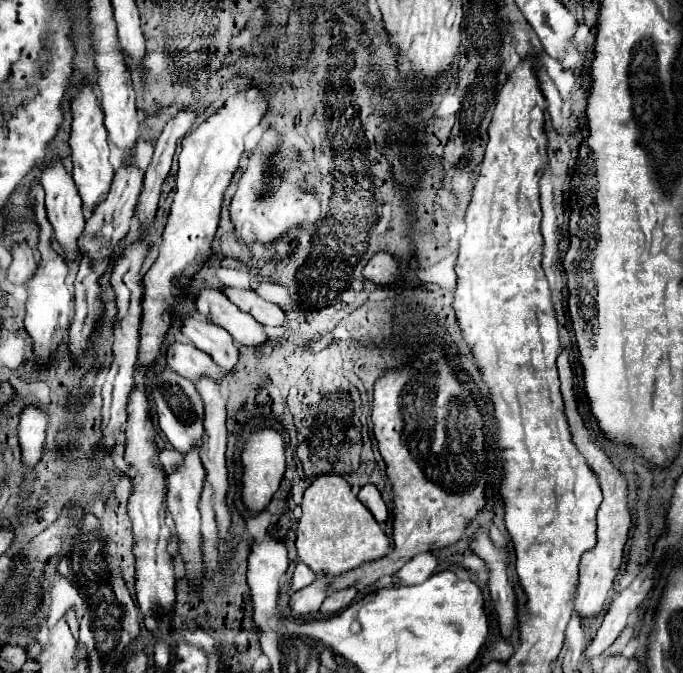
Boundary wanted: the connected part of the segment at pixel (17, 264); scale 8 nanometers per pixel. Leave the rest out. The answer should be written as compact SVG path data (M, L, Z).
M18 245L12 253L12 265L8 273L8 281L14 285L26 285L28 279L32 279L36 271L36 257L28 245Z

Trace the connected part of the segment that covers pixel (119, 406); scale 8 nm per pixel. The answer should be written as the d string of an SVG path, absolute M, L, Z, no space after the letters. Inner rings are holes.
M134 243L130 247L124 249L122 257L116 261L112 277L110 277L110 285L116 293L116 307L118 307L118 315L116 315L116 325L114 325L114 341L112 341L112 349L114 349L114 361L112 367L104 379L102 385L102 399L104 399L104 407L102 407L102 445L104 447L112 447L114 445L114 429L124 427L126 423L126 403L128 403L128 395L132 391L132 375L134 375L134 365L136 365L136 353L138 353L138 329L140 329L140 317L142 317L142 281L140 281L140 269L142 263L148 255L148 243Z

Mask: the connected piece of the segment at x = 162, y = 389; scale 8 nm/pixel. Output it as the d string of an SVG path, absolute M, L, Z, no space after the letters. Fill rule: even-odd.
M164 371L152 381L152 397L156 403L156 413L160 421L160 429L172 443L172 447L186 455L192 449L202 447L202 435L204 435L204 403L200 399L200 393L192 381L186 381L184 377L178 377L172 371Z

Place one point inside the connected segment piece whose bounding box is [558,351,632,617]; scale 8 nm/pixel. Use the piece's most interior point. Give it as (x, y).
(599, 566)

